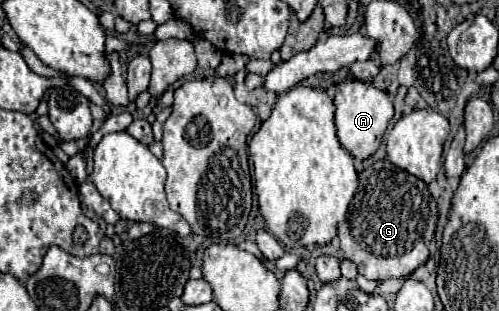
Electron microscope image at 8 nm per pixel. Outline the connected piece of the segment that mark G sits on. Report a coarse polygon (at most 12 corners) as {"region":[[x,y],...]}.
{"region":[[381,159],[359,173],[339,249],[371,281],[429,257],[427,185]]}

